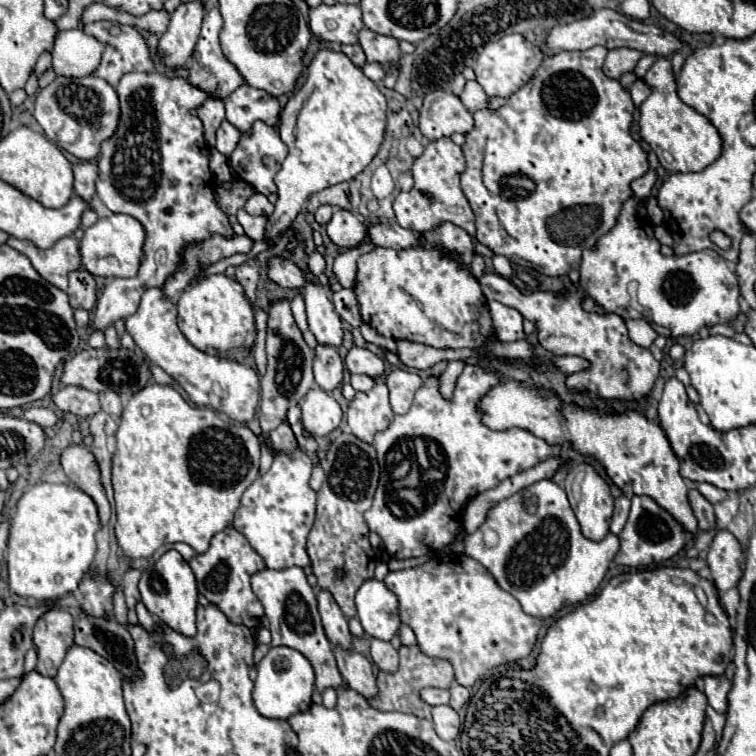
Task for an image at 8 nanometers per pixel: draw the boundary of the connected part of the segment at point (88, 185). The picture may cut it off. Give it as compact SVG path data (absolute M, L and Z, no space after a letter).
M79 163L73 165L75 173L75 195L83 201L91 201L95 195L95 181L97 181L97 165L95 163Z

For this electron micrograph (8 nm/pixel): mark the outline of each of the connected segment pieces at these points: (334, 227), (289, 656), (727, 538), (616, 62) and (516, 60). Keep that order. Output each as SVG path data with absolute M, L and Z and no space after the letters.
M335 211L327 225L331 241L343 249L355 249L367 237L367 227L351 211Z
M271 647L257 667L253 699L257 711L263 717L289 719L291 715L307 711L311 707L313 689L315 689L315 673L309 659L291 647Z
M727 529L717 531L707 553L707 563L719 591L729 591L739 583L745 569L745 557L733 533Z
M625 47L611 49L605 59L603 71L611 79L619 79L623 73L631 73L641 57L643 57L643 53L635 51L635 49L625 49Z
M505 34L495 41L481 45L475 65L477 83L491 97L511 97L515 91L519 91L523 85L527 85L533 79L535 71L543 65L543 59L545 59L543 51L531 41L527 41L523 35Z

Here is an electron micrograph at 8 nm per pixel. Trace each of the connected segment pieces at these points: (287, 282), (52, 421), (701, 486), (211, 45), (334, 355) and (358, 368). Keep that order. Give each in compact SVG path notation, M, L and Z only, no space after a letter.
M281 257L271 259L267 275L269 275L271 281L275 281L277 285L281 285L285 289L303 291L303 287L307 285L307 279L305 279L303 271L295 263L291 263L289 259L281 259Z
M29 407L29 409L25 409L25 417L43 427L53 427L59 423L59 417L55 415L55 411L47 409L47 407Z
M697 483L695 489L697 489L709 503L713 503L713 505L719 503L719 501L723 501L723 499L727 497L727 493L725 493L723 489L717 489L717 487L709 485L709 483Z
M213 7L211 11L205 13L201 35L199 35L199 43L197 43L195 51L193 51L193 59L191 59L191 67L189 67L189 77L187 77L187 81L193 87L205 91L209 97L215 97L215 99L225 99L237 87L245 85L245 77L237 71L237 67L221 51L221 45L219 45L219 31L221 31L221 27L223 27L221 13L219 13L217 7Z
M317 345L313 369L315 369L315 381L323 391L331 393L333 389L341 387L345 367L343 367L343 361L341 361L337 349Z
M353 347L347 357L345 357L345 367L351 373L357 375L369 375L371 379L379 379L385 373L385 359L371 353L369 349L361 349L361 347Z

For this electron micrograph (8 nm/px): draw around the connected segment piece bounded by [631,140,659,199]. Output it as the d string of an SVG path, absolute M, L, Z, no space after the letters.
M641 140L640 145L648 153L649 171L643 177L639 177L639 179L635 179L631 183L631 191L633 191L633 195L637 199L647 199L651 189L653 189L653 185L655 185L656 168L659 166L659 161L656 154L645 141Z

